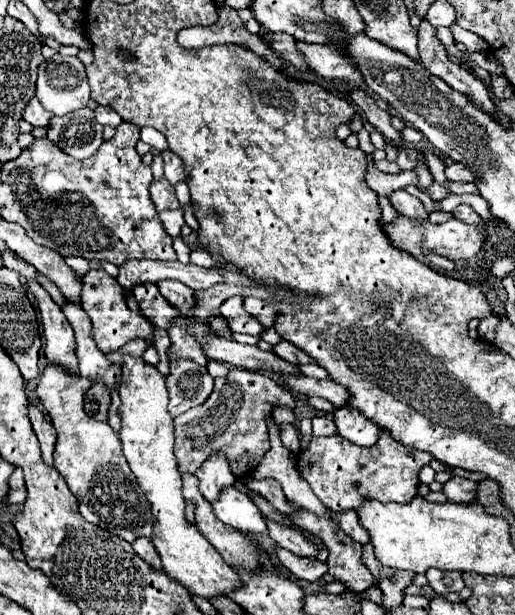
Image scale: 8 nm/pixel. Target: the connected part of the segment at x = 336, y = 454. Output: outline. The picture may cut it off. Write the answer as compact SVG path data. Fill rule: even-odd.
M380 432L380 440L370 446L358 446L346 442L340 436L312 438L306 452L298 452L296 466L300 476L312 486L312 492L330 508L330 510L354 510L366 498L376 498L380 502L410 502L418 496L418 472L430 464L432 454L408 448L396 442L388 432Z

